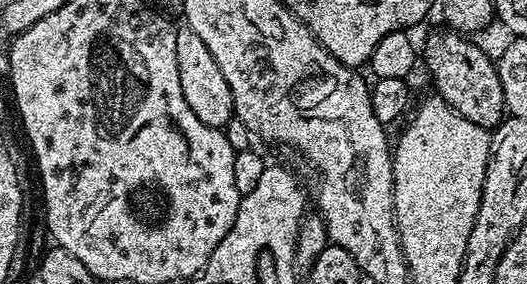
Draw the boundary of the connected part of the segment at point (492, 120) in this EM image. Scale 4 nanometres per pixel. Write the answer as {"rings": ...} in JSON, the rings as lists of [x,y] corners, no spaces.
{"rings":[[[441,28],[438,34],[433,34],[426,40],[425,50],[423,46],[423,66],[429,69],[429,74],[433,77],[433,86],[437,89],[434,90],[436,97],[442,98],[450,108],[459,112],[459,116],[471,120],[471,124],[479,124],[479,128],[492,132],[507,117],[503,84],[499,80],[496,61],[492,57],[489,59],[473,42],[476,41],[470,40],[464,34]]]}

